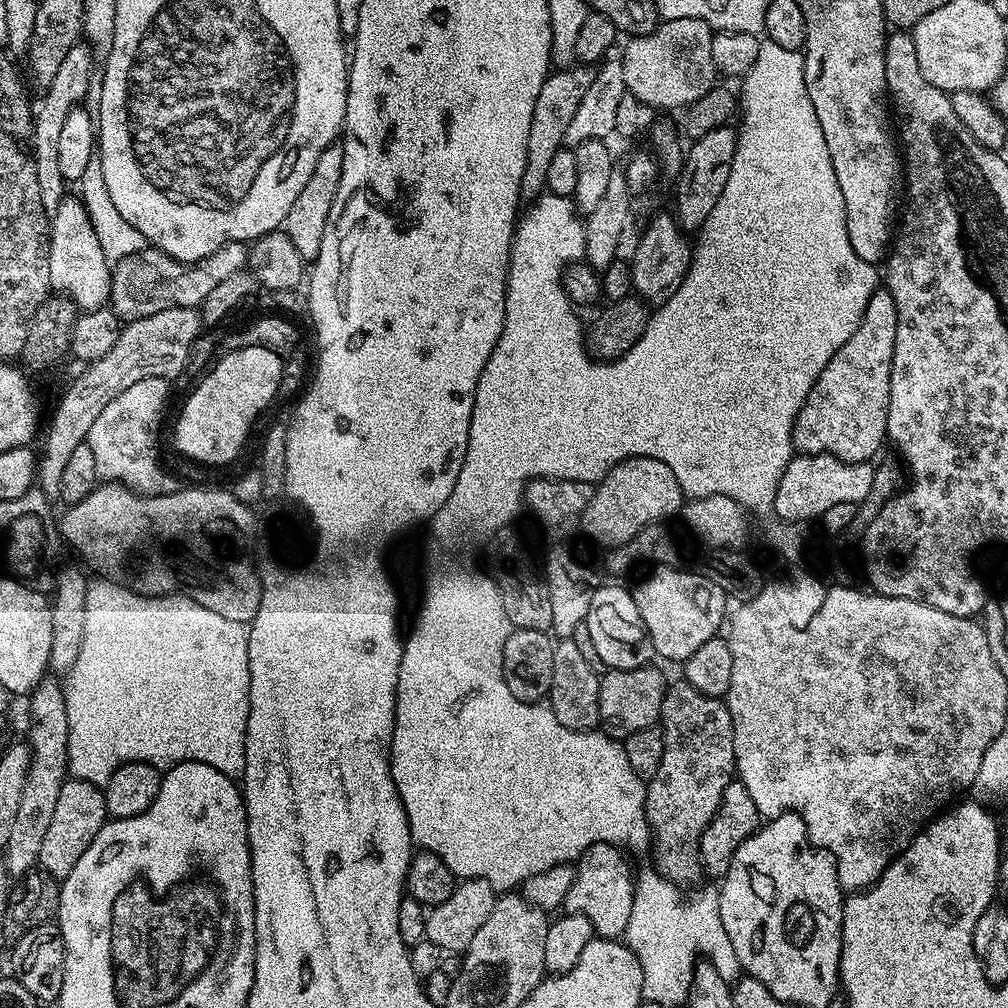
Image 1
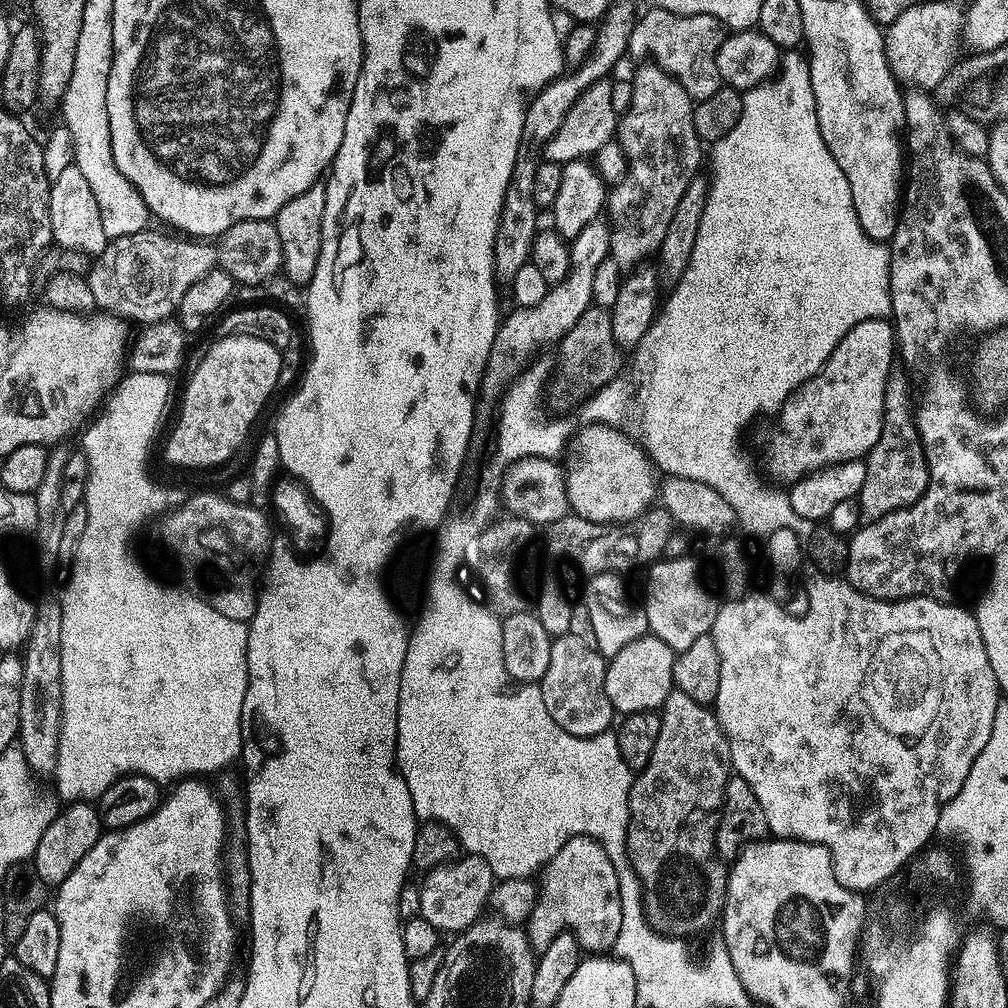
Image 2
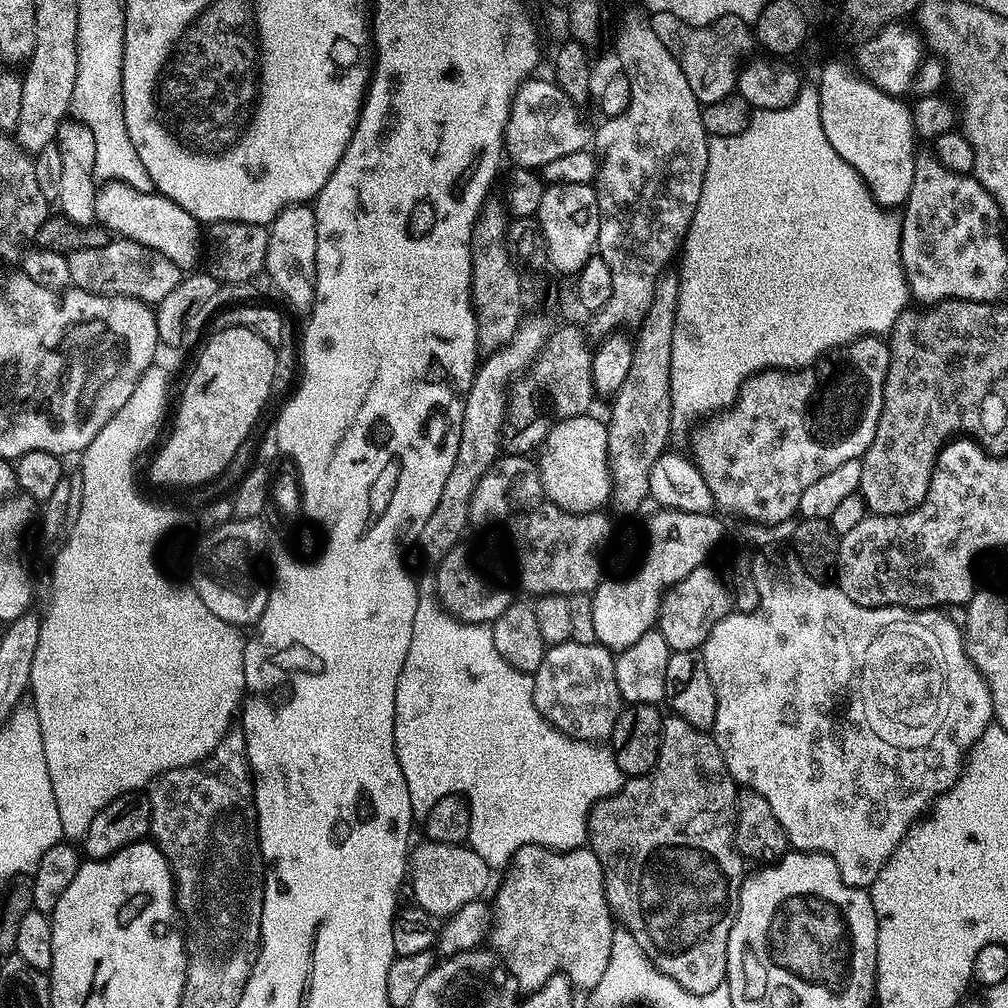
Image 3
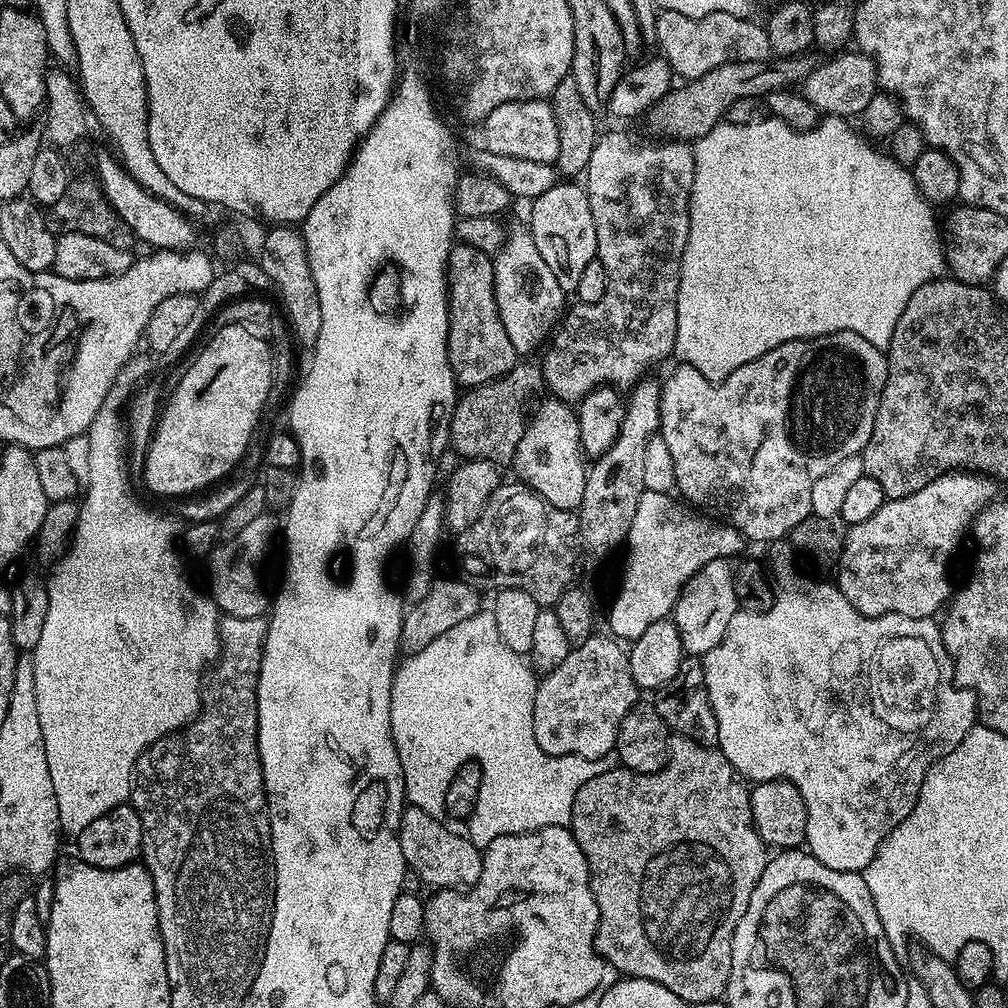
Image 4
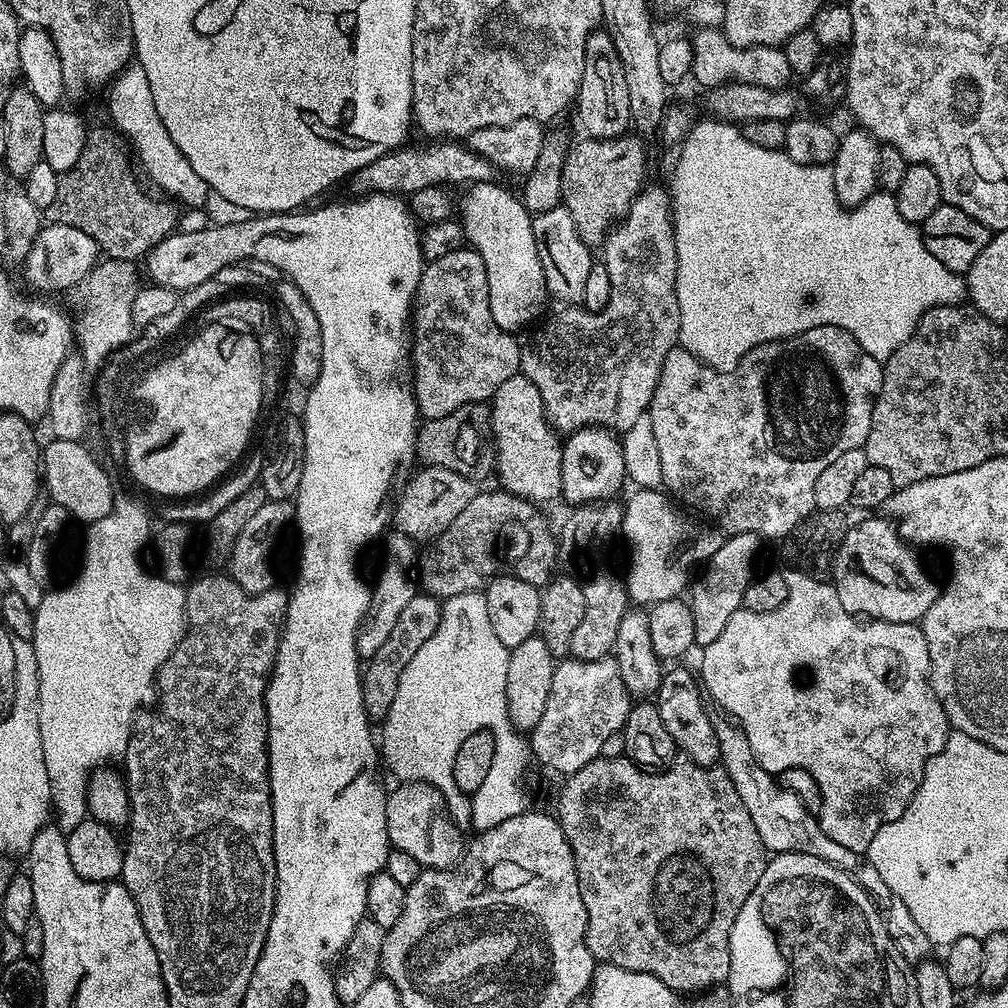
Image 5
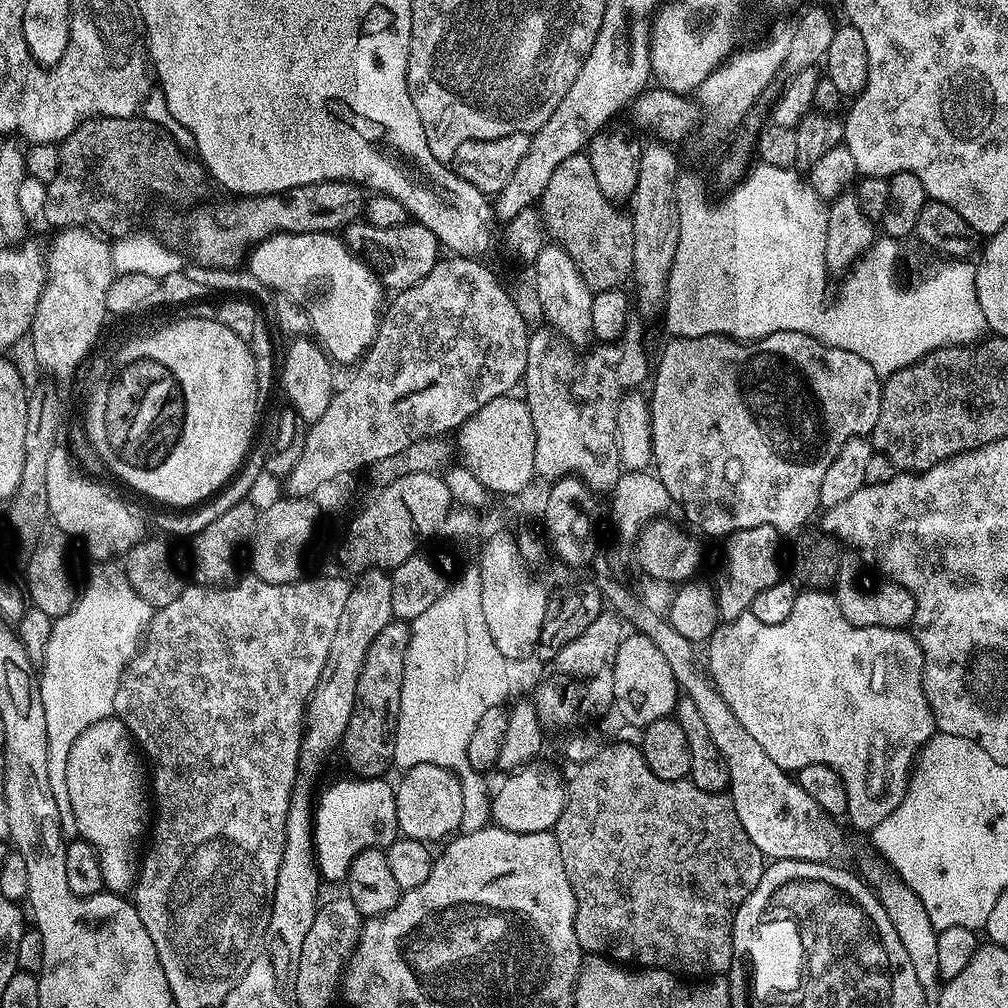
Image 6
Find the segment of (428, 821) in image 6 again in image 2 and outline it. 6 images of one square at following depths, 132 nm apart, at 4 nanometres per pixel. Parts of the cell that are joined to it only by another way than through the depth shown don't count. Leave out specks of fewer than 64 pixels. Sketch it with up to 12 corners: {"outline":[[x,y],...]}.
{"outline":[[480,856],[427,869],[419,915],[459,934],[485,915],[494,877]]}

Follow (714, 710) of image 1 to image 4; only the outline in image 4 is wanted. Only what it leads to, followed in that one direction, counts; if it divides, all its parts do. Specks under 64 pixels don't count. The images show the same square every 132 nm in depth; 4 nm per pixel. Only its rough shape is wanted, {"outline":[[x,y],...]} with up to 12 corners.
{"outline":[[719,747],[600,770],[570,831],[624,978],[728,991],[770,856]]}

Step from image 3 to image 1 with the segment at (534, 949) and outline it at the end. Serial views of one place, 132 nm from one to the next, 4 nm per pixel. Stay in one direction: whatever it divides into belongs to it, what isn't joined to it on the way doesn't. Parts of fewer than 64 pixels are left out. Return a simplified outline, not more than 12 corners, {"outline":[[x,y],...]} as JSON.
{"outline":[[615,844],[578,857],[563,907],[597,937],[623,937],[633,865]]}

